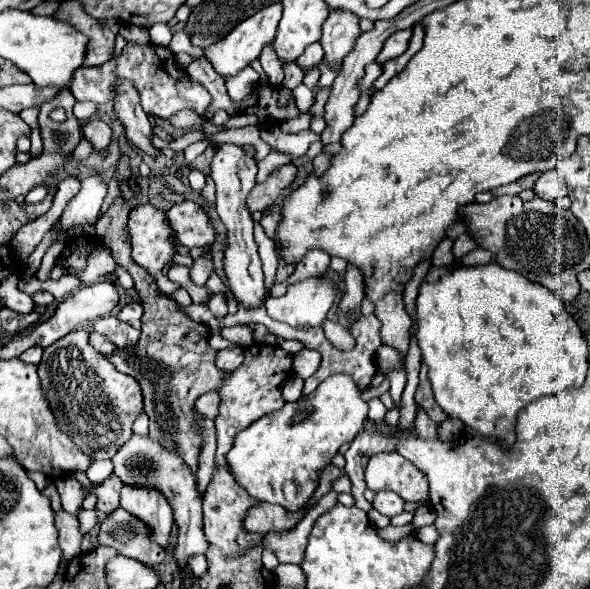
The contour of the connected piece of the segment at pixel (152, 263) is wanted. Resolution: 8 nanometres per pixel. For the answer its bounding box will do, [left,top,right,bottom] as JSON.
[128,204,182,294]

